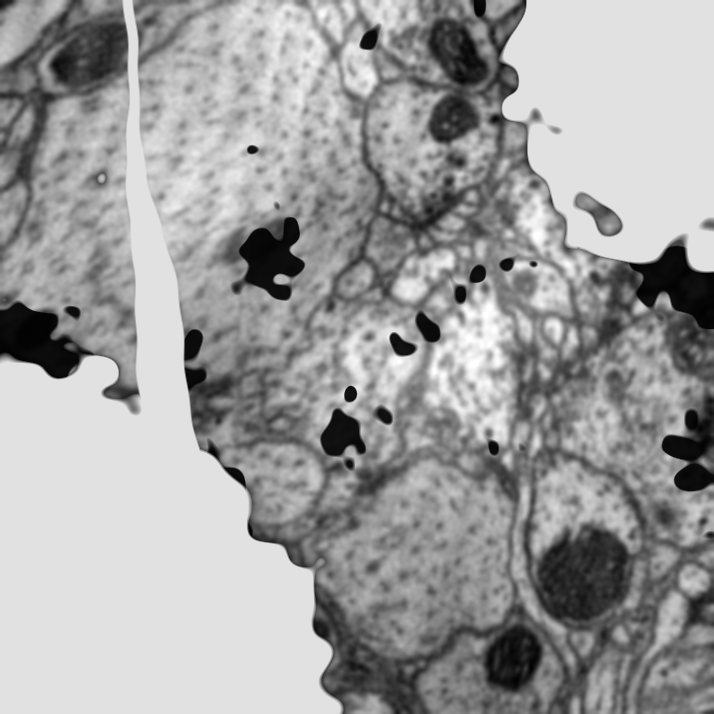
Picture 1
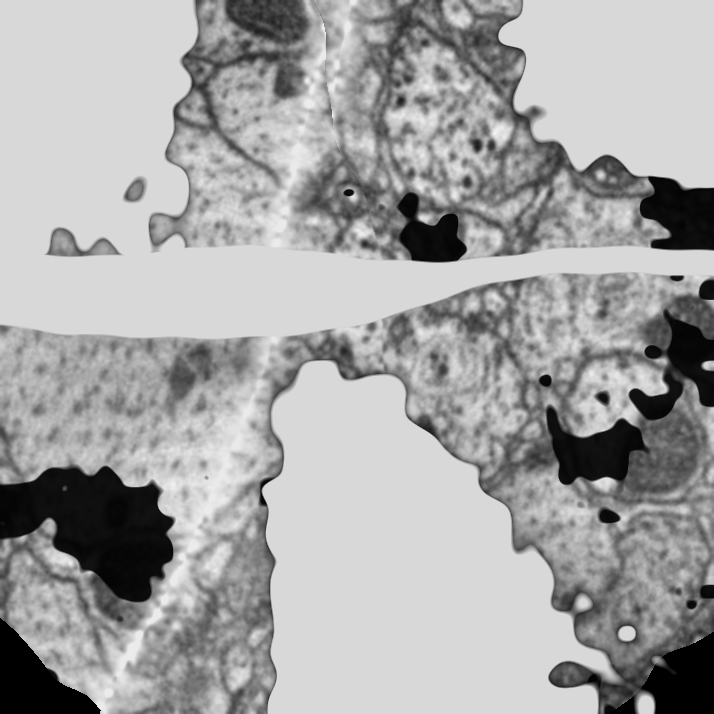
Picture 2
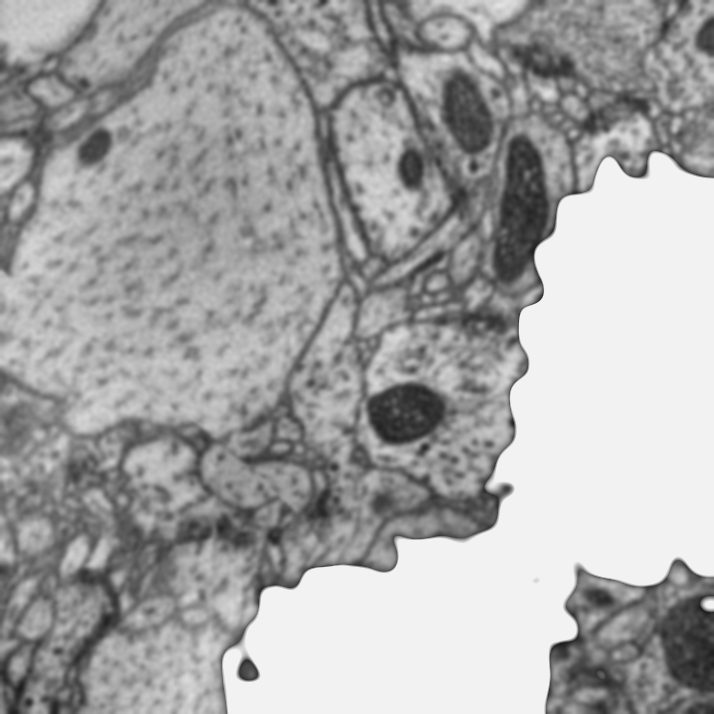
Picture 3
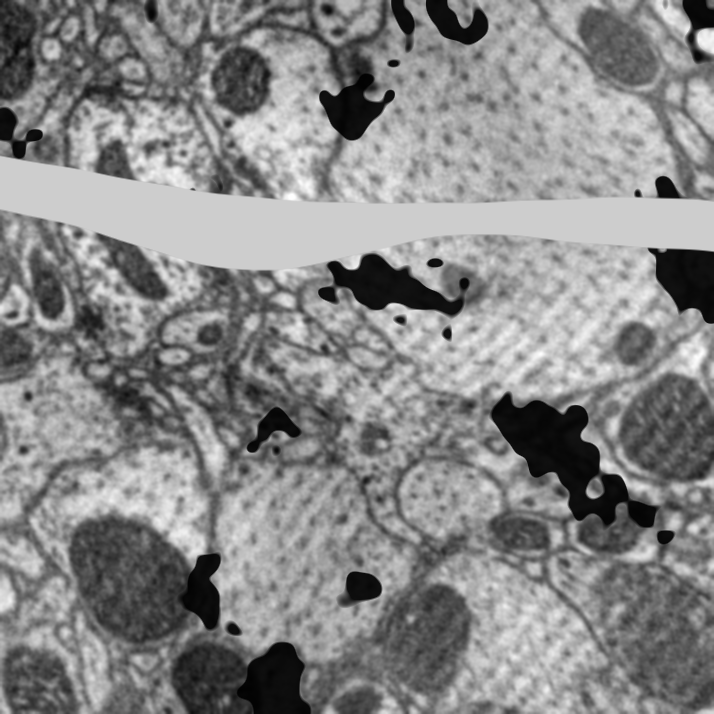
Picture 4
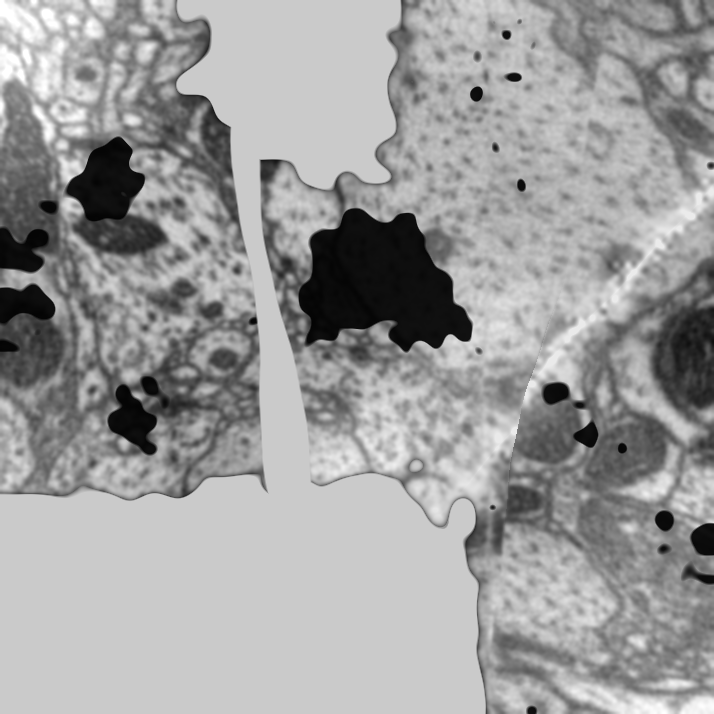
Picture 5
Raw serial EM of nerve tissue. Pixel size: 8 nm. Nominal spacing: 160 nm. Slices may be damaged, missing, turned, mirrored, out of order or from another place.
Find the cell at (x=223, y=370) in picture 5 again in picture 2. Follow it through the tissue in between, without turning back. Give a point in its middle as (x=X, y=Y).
(x=468, y=238)

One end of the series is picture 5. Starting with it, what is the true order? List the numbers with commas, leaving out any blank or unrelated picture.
5, 4, 1, 2, 3

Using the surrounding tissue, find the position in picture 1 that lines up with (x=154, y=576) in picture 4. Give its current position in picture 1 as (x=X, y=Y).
(x=565, y=559)

